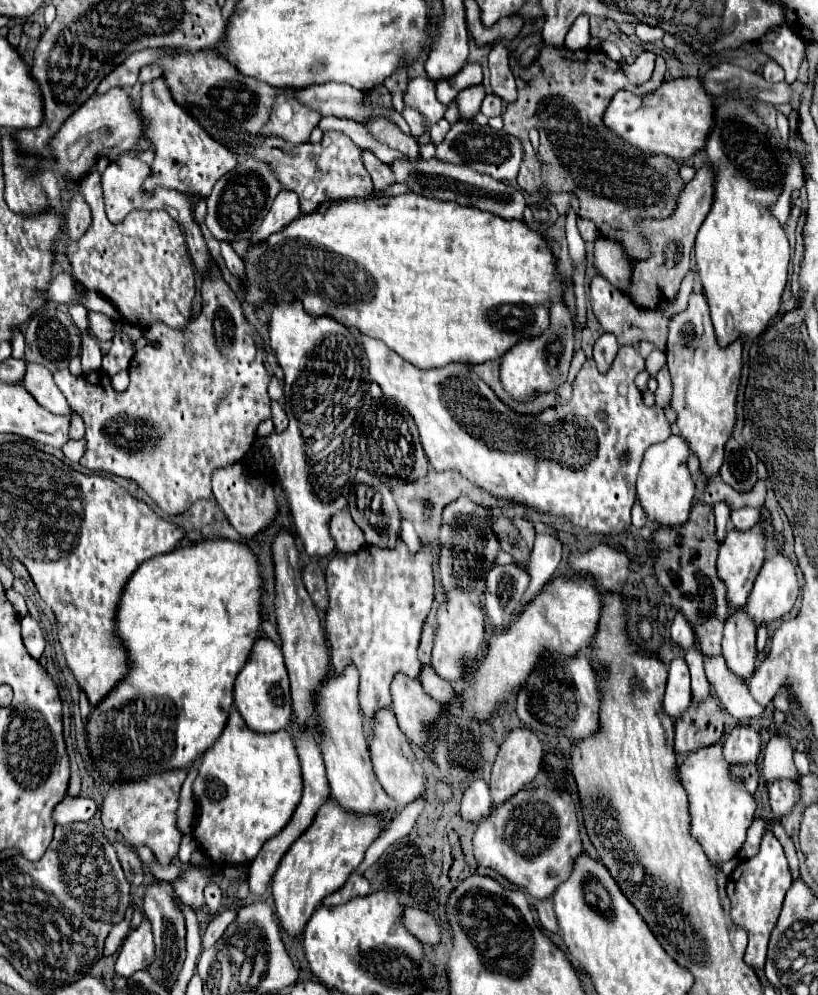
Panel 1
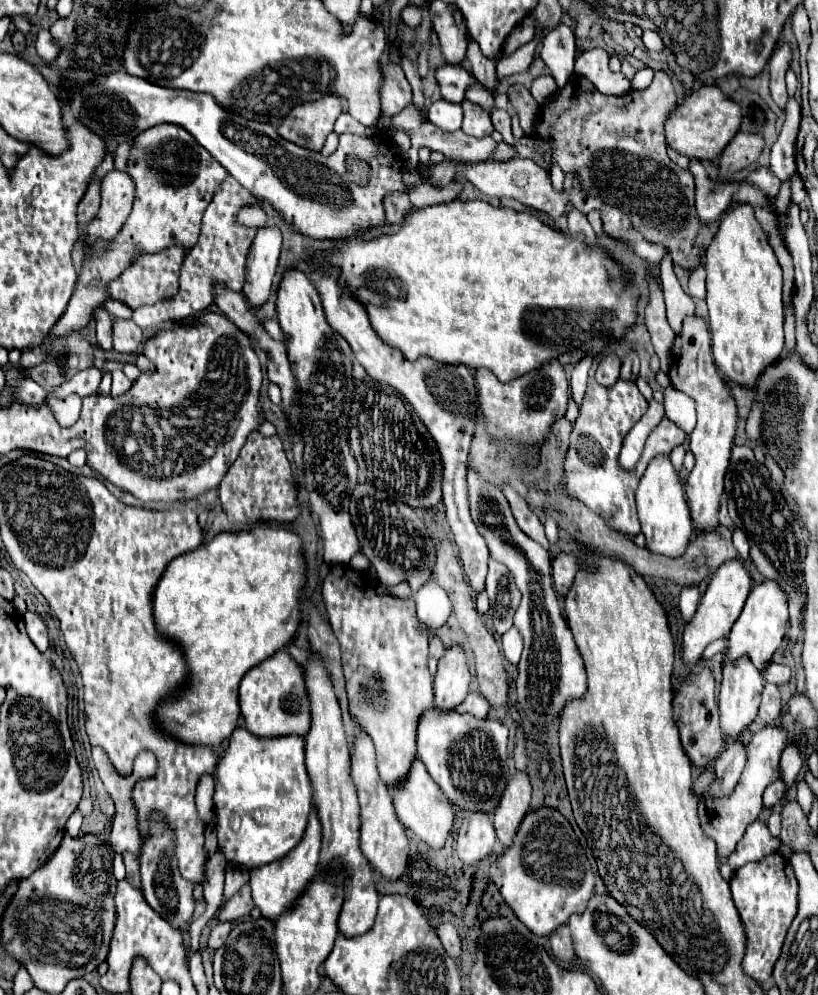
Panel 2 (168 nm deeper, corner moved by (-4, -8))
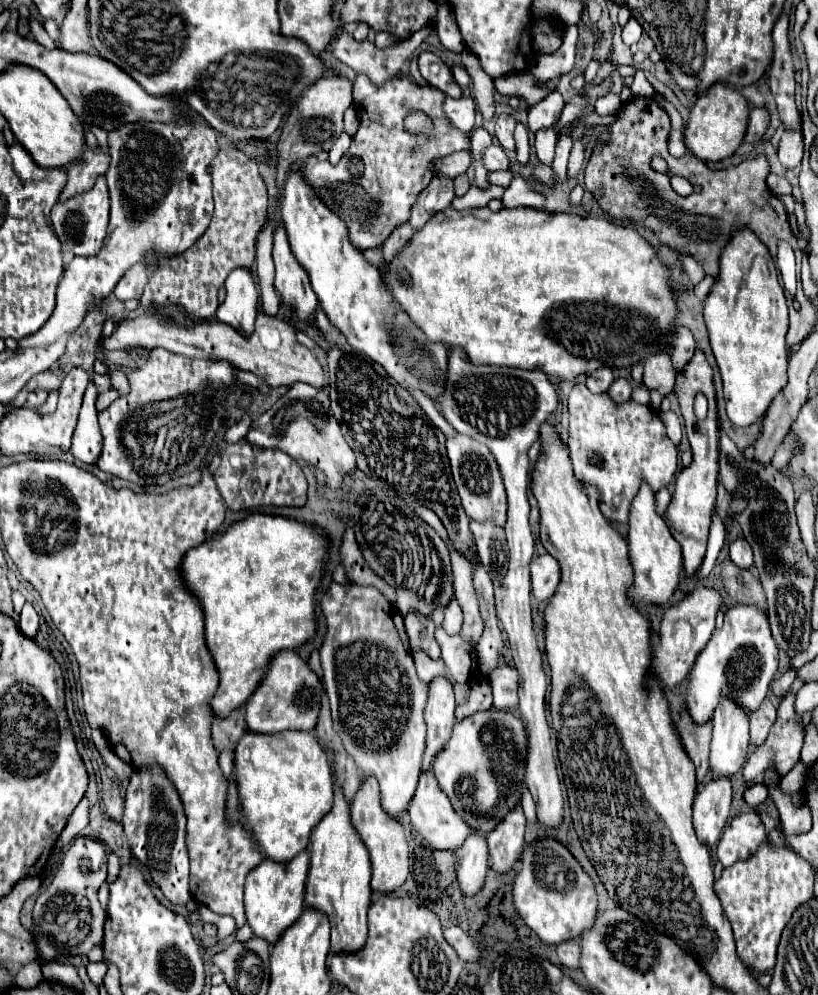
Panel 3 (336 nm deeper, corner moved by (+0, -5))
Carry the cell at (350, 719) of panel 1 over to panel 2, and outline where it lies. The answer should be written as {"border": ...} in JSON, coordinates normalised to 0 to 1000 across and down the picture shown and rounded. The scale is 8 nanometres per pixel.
{"border":[[[435,730],[433,734],[435,736],[433,736],[433,750],[430,750],[430,760],[428,760],[428,780],[433,784],[438,806],[440,806],[440,854],[467,880],[482,884],[482,882],[489,882],[496,872],[499,840],[496,840],[494,830],[482,818],[479,802],[477,802],[472,788],[462,780],[455,744],[450,742],[450,738],[440,734],[440,730]]]}

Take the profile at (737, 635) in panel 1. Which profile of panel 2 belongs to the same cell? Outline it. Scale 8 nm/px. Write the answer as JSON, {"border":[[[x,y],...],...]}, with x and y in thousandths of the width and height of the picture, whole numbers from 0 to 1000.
{"border":[[[885,655],[883,659],[885,659],[885,677],[883,677],[880,699],[878,699],[880,726],[883,726],[885,740],[900,742],[910,732],[914,732],[919,728],[919,724],[927,718],[934,683],[932,683],[932,677],[924,673],[924,669],[919,669],[919,665],[914,665],[914,661],[905,661],[905,665],[890,665],[890,655]]]}

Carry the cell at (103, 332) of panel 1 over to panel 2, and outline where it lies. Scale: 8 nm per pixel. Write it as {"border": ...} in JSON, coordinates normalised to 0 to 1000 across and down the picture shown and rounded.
{"border":[[[139,322],[137,346],[142,354],[166,354],[174,344],[174,332],[161,322]]]}

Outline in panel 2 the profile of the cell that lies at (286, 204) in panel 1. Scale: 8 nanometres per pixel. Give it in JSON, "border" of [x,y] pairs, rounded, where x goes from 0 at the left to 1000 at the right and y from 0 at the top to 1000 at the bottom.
{"border":[[[340,227],[318,229],[301,261],[298,295],[311,310],[318,310],[330,295],[333,279],[340,269],[345,249],[345,231]]]}

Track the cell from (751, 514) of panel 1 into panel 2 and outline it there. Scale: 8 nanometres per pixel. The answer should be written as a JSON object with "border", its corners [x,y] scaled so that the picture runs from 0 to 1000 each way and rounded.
{"border":[[[900,531],[895,545],[897,545],[897,551],[902,553],[905,561],[907,561],[907,563],[914,563],[914,543],[912,543],[912,537]]]}

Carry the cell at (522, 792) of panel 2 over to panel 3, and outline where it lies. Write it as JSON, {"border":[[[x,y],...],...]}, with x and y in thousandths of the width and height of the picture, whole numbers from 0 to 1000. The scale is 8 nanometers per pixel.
{"border":[[[633,809],[619,819],[616,827],[594,839],[597,867],[604,877],[621,877],[636,865],[636,855],[641,853],[641,827],[643,823]]]}

